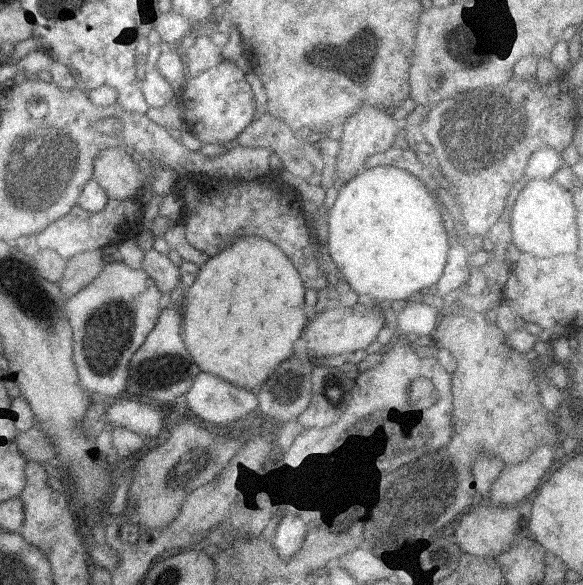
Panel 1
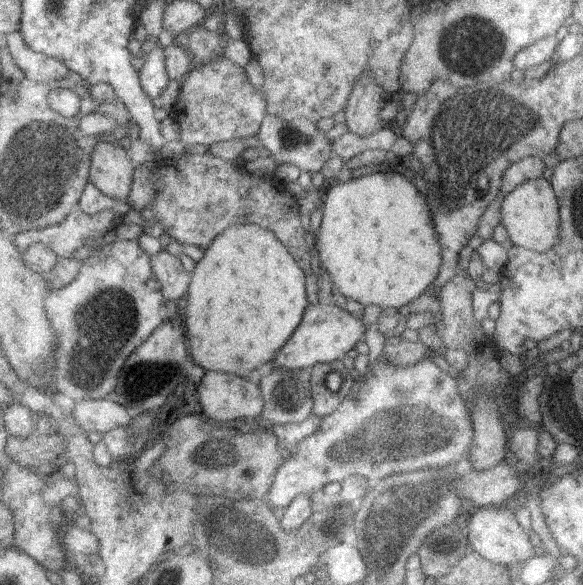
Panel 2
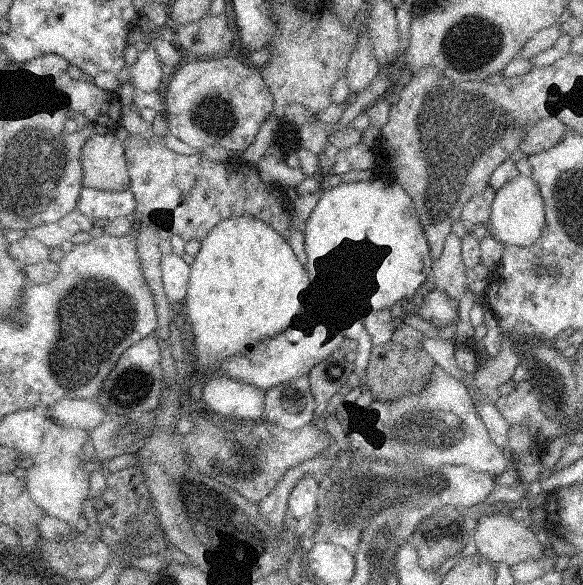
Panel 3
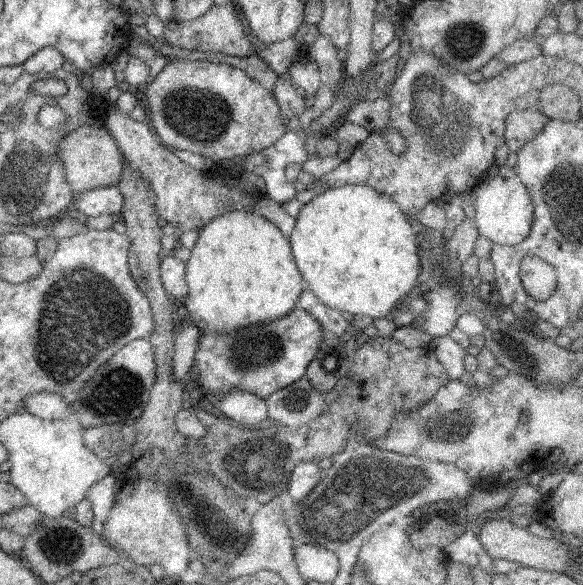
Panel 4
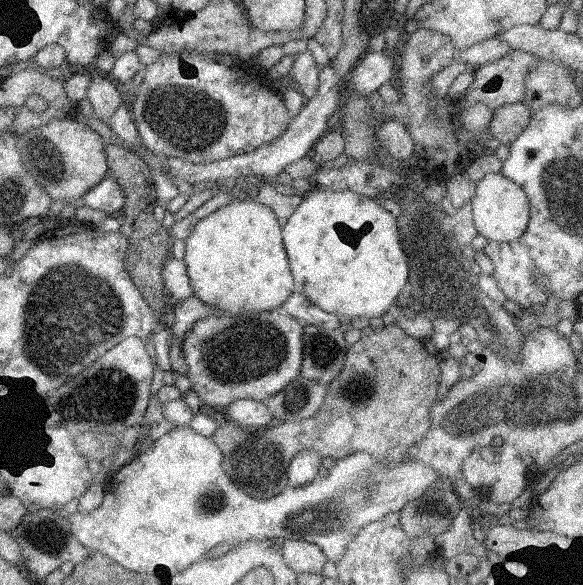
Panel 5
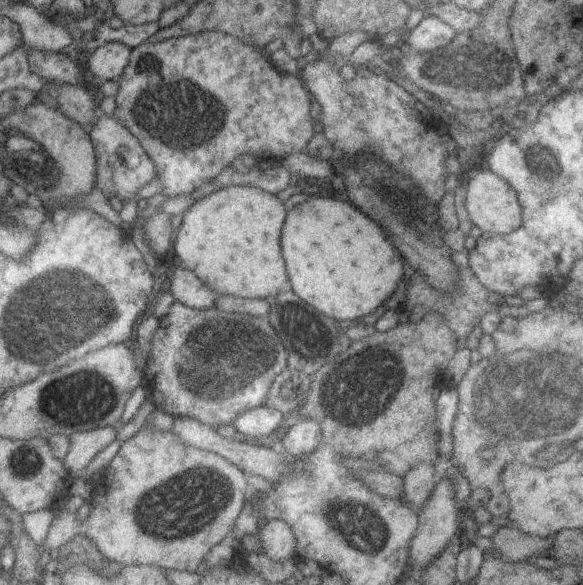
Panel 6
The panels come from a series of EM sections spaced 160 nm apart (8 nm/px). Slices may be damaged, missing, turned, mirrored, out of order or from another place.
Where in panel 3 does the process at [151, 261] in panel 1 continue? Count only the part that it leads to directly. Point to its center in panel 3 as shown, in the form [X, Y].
[176, 273]

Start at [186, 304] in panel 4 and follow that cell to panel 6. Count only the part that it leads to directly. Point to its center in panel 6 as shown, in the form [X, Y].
[231, 240]

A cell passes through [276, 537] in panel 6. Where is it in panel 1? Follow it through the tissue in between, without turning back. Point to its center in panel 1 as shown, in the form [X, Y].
[367, 567]

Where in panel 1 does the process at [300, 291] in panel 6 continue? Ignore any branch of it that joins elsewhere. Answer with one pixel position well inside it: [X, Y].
[387, 239]

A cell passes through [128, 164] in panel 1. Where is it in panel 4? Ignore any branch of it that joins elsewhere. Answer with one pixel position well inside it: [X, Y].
[90, 159]

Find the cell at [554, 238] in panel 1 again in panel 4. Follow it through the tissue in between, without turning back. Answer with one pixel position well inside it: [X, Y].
[504, 210]

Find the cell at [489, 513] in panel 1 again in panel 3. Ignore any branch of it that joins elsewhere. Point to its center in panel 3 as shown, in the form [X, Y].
[499, 539]

